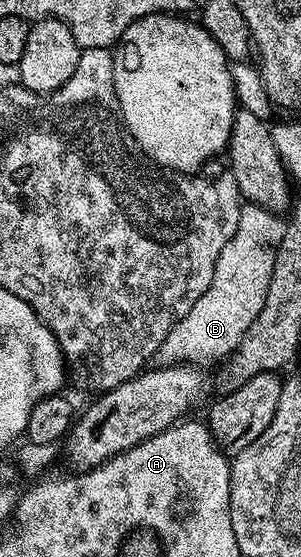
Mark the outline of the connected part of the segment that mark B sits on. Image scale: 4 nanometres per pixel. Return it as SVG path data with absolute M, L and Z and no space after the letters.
M245 202L241 206L238 229L234 229L234 237L226 241L222 253L218 253L210 289L194 301L190 313L179 319L170 333L166 333L166 341L162 341L159 354L165 364L219 364L235 352L246 329L254 325L254 317L258 317L266 305L276 251L280 248L285 226L285 220L277 212L262 209L257 203Z

